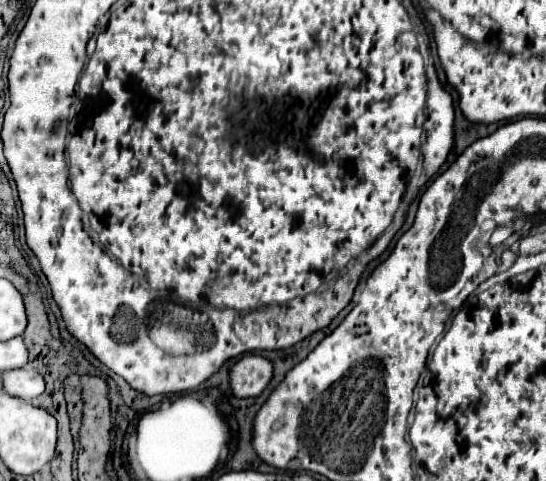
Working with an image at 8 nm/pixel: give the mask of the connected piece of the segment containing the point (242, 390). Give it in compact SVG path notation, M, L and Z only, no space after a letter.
M245 355L231 369L231 389L237 397L259 397L273 379L273 363L261 355Z

